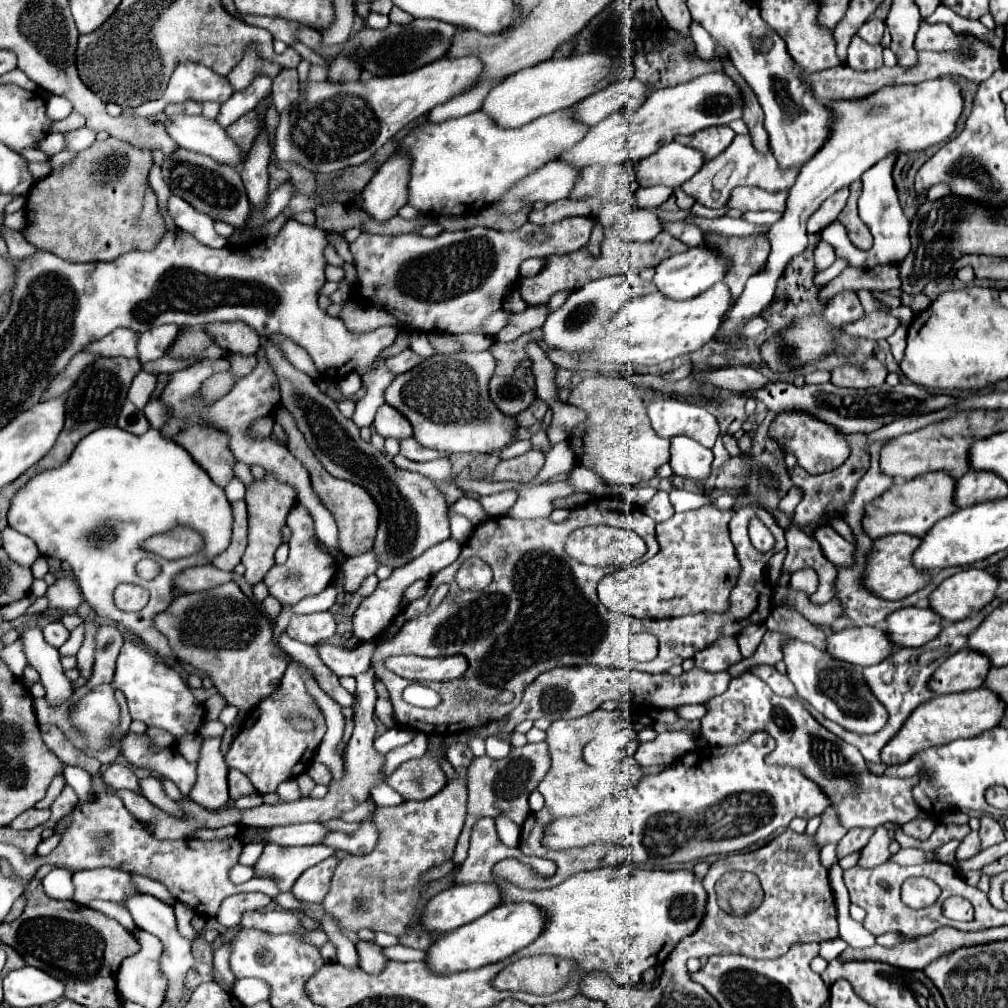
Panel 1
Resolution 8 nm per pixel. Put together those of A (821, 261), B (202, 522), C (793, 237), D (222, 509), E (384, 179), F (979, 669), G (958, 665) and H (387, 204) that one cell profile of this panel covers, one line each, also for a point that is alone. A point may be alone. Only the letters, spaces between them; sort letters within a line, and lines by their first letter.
A
B D
C
E H
F G

